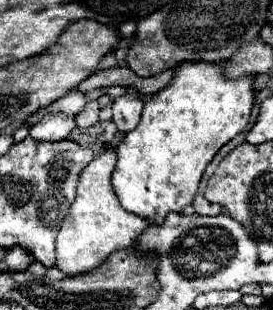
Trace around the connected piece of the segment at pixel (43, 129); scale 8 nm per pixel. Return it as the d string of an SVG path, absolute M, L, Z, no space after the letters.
M46 114L40 122L30 128L30 136L40 142L56 142L68 138L68 134L76 128L76 116L68 114Z

